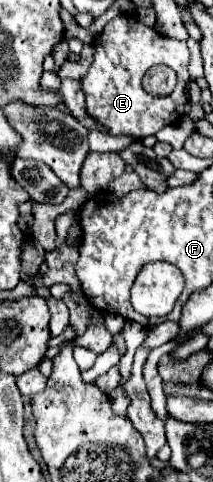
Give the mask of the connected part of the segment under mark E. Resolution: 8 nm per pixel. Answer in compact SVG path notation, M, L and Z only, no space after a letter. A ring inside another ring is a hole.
M114 17L104 25L104 31L94 39L94 63L88 75L82 79L82 91L86 95L86 111L90 117L108 127L110 135L134 135L144 139L158 133L162 127L178 121L188 113L186 85L190 51L186 41L160 35L154 27L146 27L132 17ZM152 65L168 65L178 73L178 85L168 97L154 97L142 89L142 77Z

